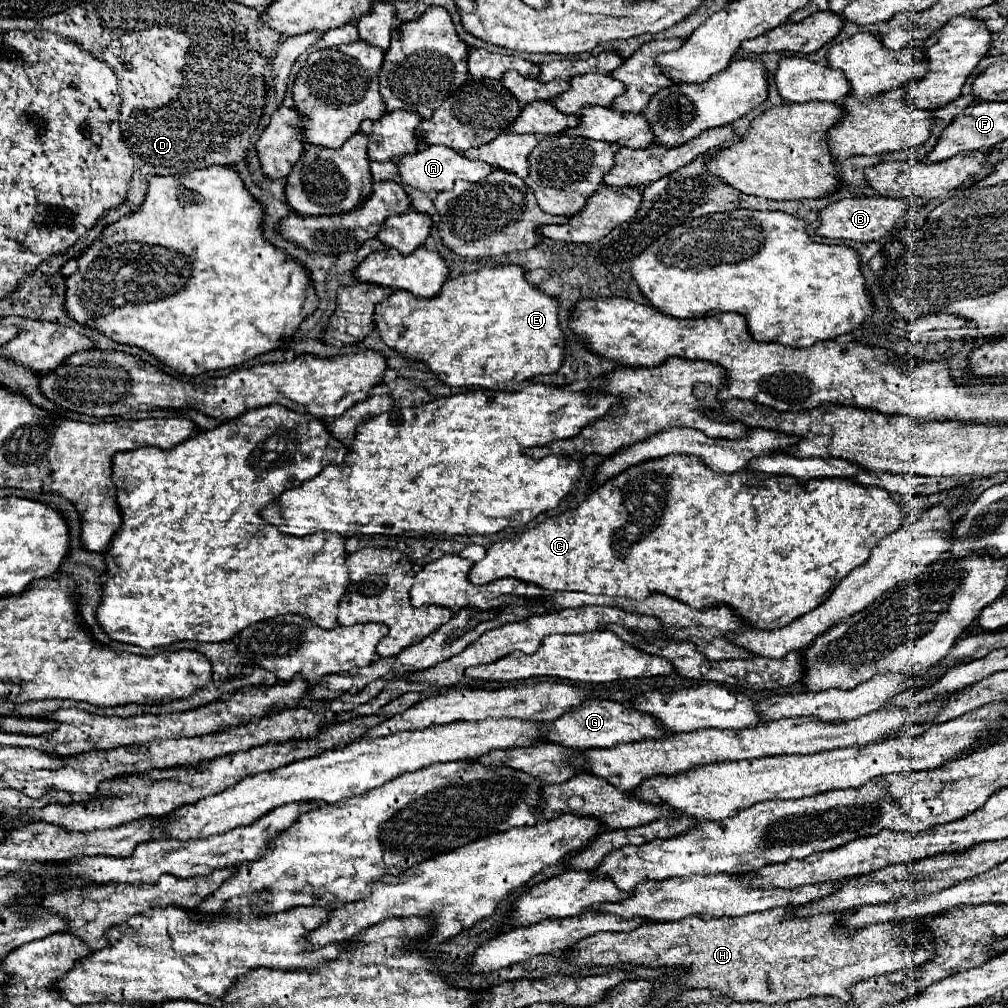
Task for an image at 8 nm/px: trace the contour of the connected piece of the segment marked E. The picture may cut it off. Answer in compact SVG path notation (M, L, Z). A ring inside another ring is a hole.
M484 266L476 272L450 278L434 298L416 298L406 290L394 290L394 294L376 304L374 326L386 346L400 352L406 360L428 364L438 380L452 388L494 390L512 386L540 374L554 374L564 360L558 304L554 298L528 284L520 266Z

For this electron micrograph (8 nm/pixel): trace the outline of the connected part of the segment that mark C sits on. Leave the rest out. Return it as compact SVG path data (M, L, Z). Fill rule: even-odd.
M666 456L660 460L648 460L644 464L640 464L638 468L632 468L624 474L614 476L612 480L604 482L600 488L596 488L584 502L580 502L576 508L566 510L558 516L548 518L546 522L524 530L520 534L516 534L510 540L504 542L496 542L490 544L486 548L486 556L472 564L468 580L474 582L474 586L482 586L500 578L516 578L522 582L530 582L536 584L544 590L576 590L576 592L588 592L588 594L606 594L606 596L620 596L620 598L632 598L632 600L644 600L650 594L666 594L670 598L676 598L696 610L706 610L706 608L714 608L720 604L730 606L740 620L744 620L748 626L752 624L752 628L758 630L776 630L782 628L790 622L794 622L796 618L804 616L806 612L814 610L818 604L822 604L828 598L828 592L856 566L864 564L870 558L872 548L886 538L888 534L892 534L894 530L898 530L902 526L902 508L892 502L890 494L882 488L876 486L862 486L858 482L846 480L846 478L822 478L822 480L808 480L808 482L798 482L796 478L790 476L770 476L764 480L758 480L754 476L750 476L750 472L734 472L734 474L718 474L710 468L706 468L696 456ZM644 496L654 496L656 504L648 504L644 500Z

